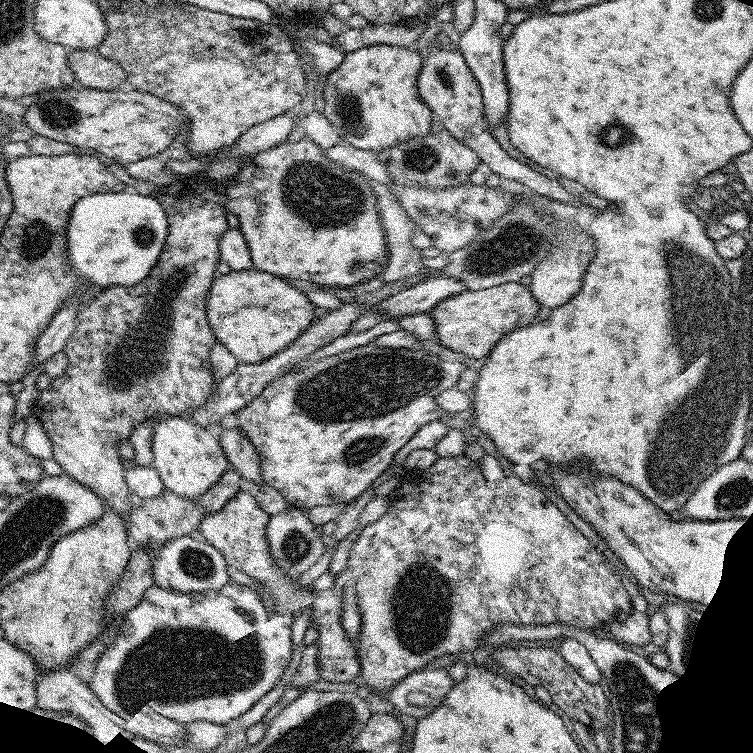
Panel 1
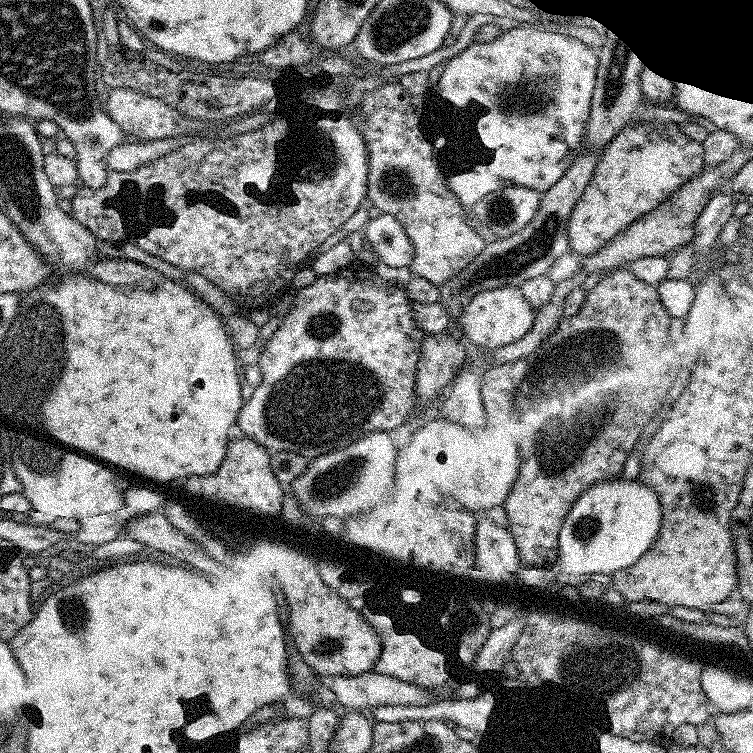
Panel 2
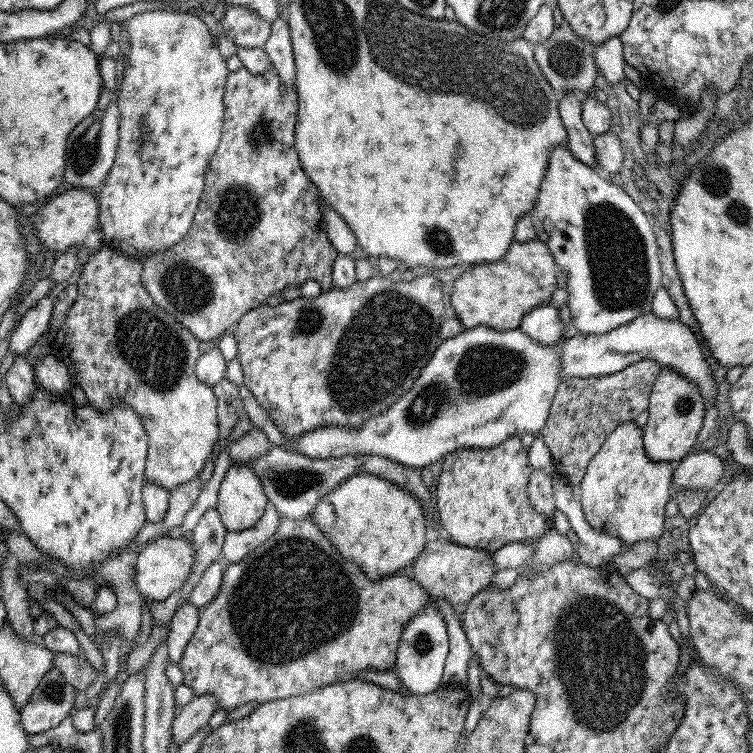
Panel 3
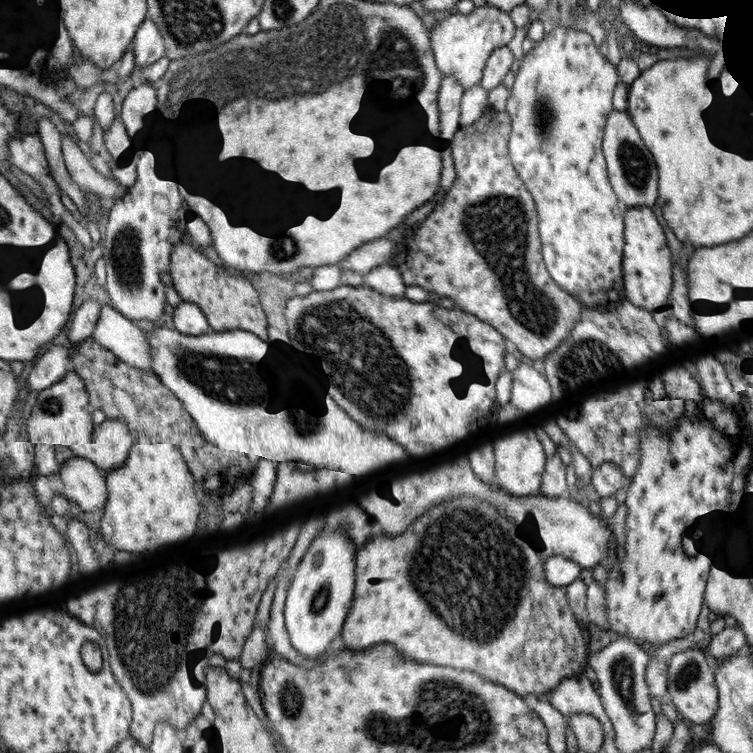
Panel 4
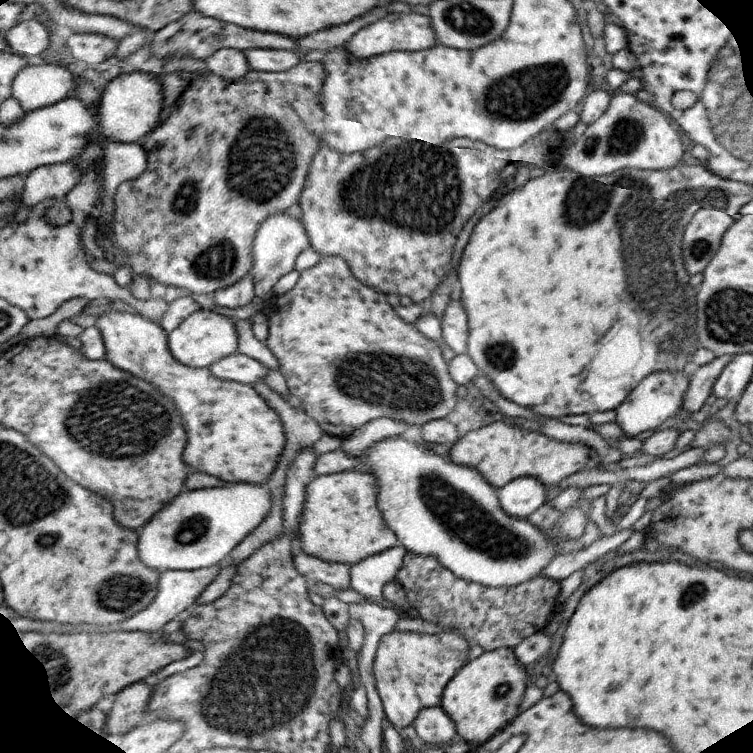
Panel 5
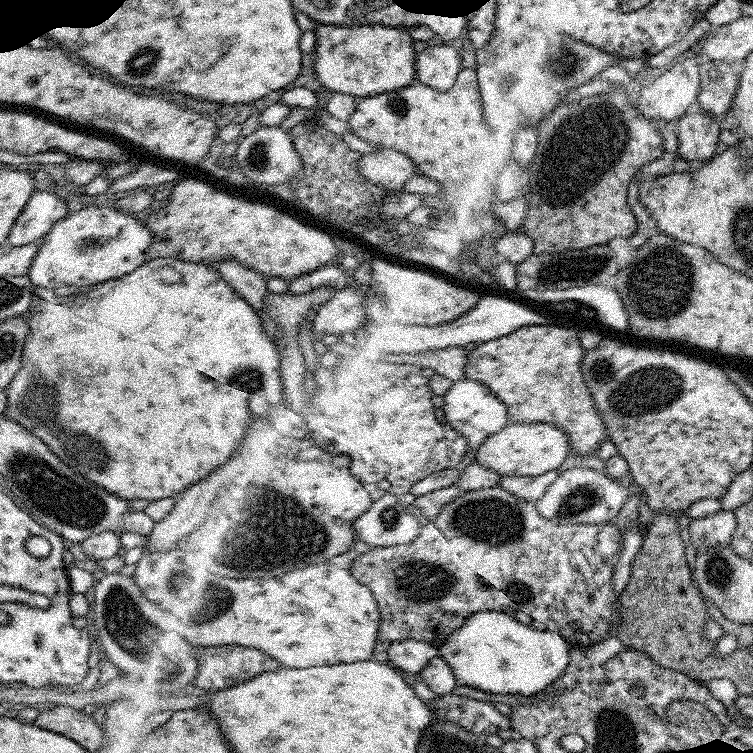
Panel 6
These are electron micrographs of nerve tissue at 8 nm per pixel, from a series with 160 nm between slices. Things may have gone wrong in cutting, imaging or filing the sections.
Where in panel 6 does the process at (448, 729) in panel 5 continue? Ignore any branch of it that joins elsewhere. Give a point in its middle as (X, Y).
(439, 66)

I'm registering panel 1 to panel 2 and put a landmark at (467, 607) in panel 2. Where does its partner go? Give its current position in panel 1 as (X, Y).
(340, 119)

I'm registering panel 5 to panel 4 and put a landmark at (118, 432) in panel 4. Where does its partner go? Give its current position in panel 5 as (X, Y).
(451, 642)

